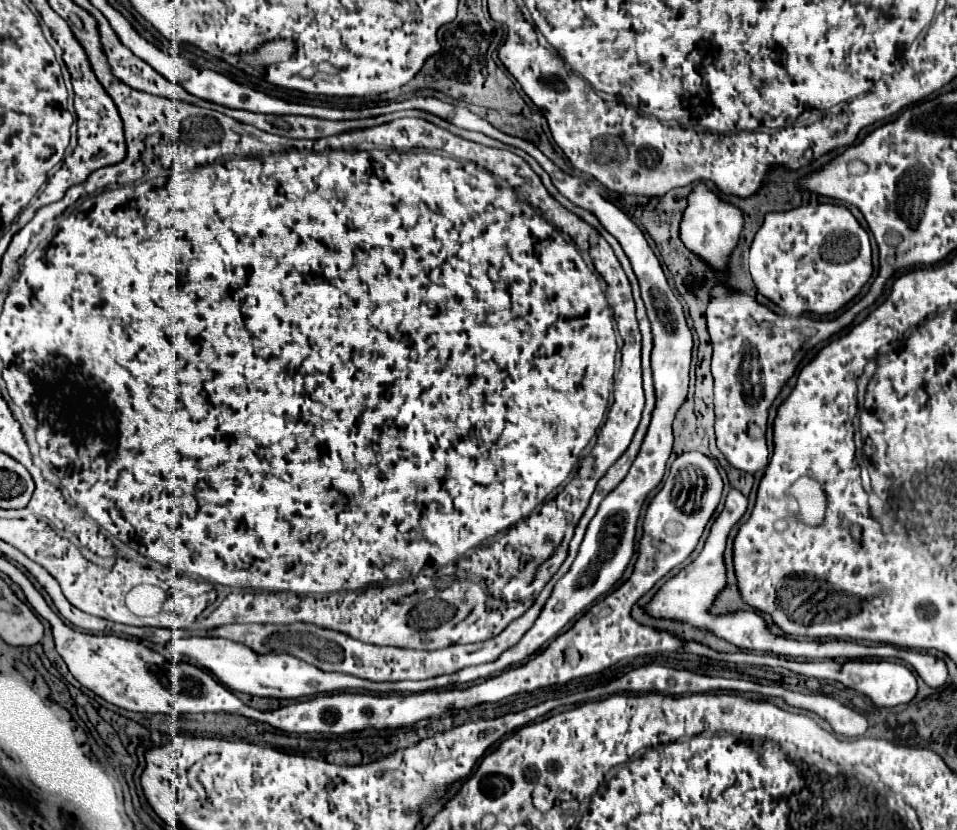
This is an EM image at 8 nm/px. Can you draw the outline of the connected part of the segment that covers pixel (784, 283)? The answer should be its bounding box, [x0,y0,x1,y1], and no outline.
[749,203,873,315]

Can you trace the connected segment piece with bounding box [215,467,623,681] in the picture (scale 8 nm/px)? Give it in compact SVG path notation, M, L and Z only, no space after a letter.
M613 467L605 473L605 477L599 481L593 499L587 507L587 511L583 513L575 535L569 543L569 555L565 559L565 563L561 565L561 569L555 573L555 577L545 585L545 589L541 591L541 595L537 597L537 601L533 603L533 607L527 611L527 615L521 615L519 619L515 619L513 623L509 623L509 627L505 631L501 631L497 637L489 639L487 643L477 645L449 645L445 649L435 649L435 651L415 651L415 649L399 649L399 647L379 647L379 645L367 645L363 641L351 639L349 635L343 635L341 631L327 631L319 625L313 623L289 623L289 625L223 625L215 629L215 637L227 637L235 643L243 643L247 647L251 647L257 653L289 653L295 655L323 671L341 671L341 673L349 673L355 677L363 677L363 679L371 679L371 681L403 681L403 679L429 679L429 677L437 677L437 675L445 675L445 673L455 673L463 667L471 667L471 665L481 665L481 663L491 663L495 661L503 651L507 651L507 647L513 647L515 643L519 643L519 639L525 635L525 631L531 629L531 625L535 623L535 619L539 617L539 611L543 609L543 605L547 603L555 583L559 581L559 577L563 577L569 567L573 565L579 545L583 541L585 529L589 525L589 521L593 519L593 515L597 513L599 503L607 497L607 493L621 481L623 477L613 477Z

